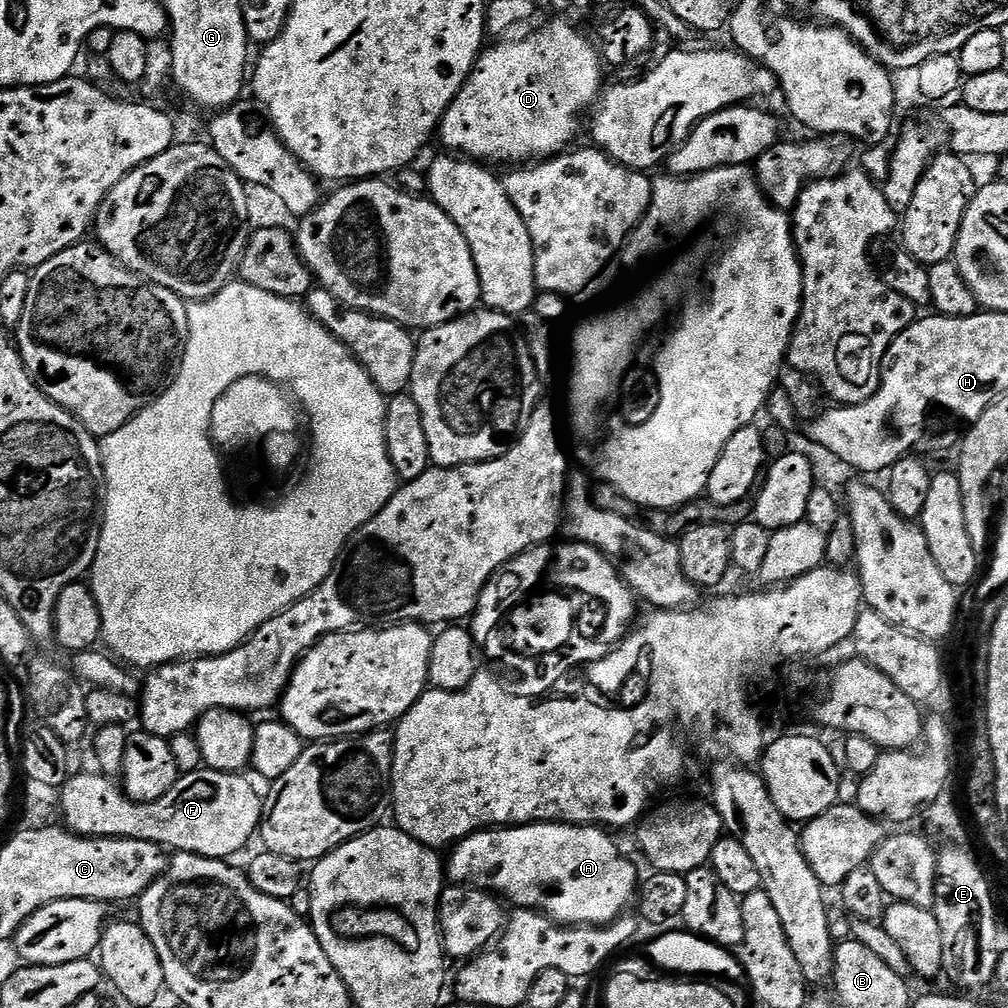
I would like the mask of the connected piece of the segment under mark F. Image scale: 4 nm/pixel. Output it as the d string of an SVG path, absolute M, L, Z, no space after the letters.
M199 767L196 771L183 774L177 779L175 786L166 794L162 794L162 798L158 798L155 802L146 802L145 804L137 804L135 800L124 794L123 787L119 783L113 782L109 777L101 774L94 774L84 772L81 776L73 775L68 783L64 785L60 793L60 811L62 813L62 820L71 831L75 832L77 836L111 836L113 838L127 838L129 840L145 840L151 844L159 844L168 850L175 850L176 852L192 852L195 856L209 856L211 860L222 860L226 856L240 850L246 846L246 842L250 837L258 832L260 826L260 813L262 811L262 796L261 793L256 793L252 789L252 784L248 780L243 780L243 775L235 772L219 772L213 768Z

